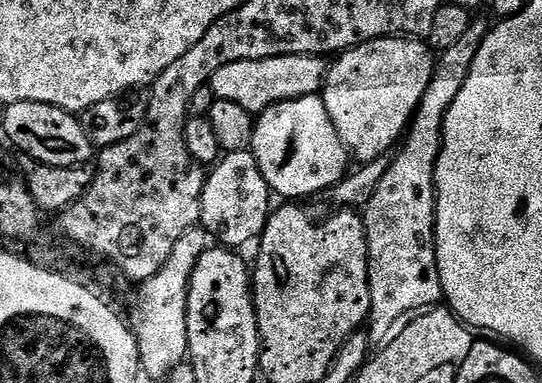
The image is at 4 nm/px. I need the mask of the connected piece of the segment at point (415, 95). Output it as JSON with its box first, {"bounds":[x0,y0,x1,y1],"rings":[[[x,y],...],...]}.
{"bounds":[322,37,436,165],"rings":[[[393,37],[349,47],[335,58],[336,64],[327,68],[322,88],[326,113],[330,113],[330,121],[334,121],[338,137],[342,137],[351,158],[355,162],[357,159],[357,164],[363,165],[385,158],[403,140],[408,124],[412,121],[412,114],[422,101],[422,93],[426,93],[426,85],[430,85],[430,77],[436,68],[434,52],[427,42],[419,38]]]}

